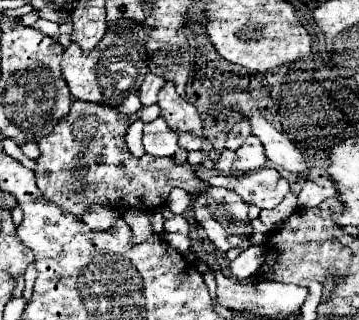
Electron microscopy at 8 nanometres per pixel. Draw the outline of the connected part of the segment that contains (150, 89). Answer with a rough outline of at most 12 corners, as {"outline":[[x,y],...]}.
{"outline":[[147,74],[139,98],[143,106],[157,104],[157,92],[165,80],[157,74]]}

